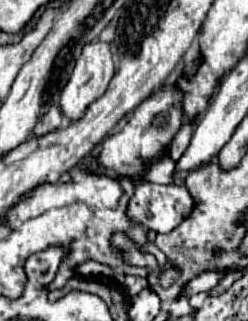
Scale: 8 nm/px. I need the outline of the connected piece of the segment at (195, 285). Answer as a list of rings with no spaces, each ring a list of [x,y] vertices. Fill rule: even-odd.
[[[203,271],[199,273],[195,279],[191,279],[191,283],[187,283],[185,287],[185,295],[193,295],[193,293],[199,293],[199,291],[211,291],[213,287],[217,287],[217,283],[225,277],[223,271]]]

